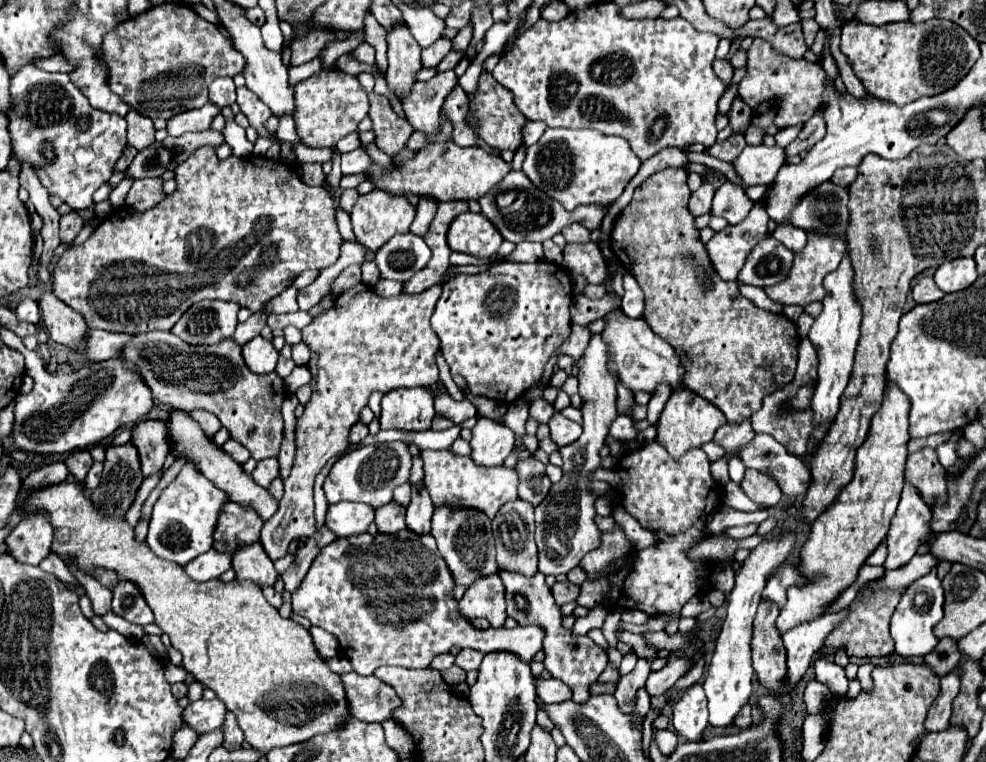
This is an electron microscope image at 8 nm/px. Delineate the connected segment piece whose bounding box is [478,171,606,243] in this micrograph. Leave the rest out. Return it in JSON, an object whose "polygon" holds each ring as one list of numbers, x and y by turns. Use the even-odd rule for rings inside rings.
{"polygon":[[510,171,498,185,494,185,484,197,480,197,478,203,482,207,480,213,488,221,492,221,498,233,510,243,546,241,546,239,552,239,560,229,564,229,570,223,582,223,590,231,596,231,606,215,606,209,598,209,598,205,590,205,590,207,580,205,574,211,566,211,562,203,554,201,552,197,536,189,524,171]]}

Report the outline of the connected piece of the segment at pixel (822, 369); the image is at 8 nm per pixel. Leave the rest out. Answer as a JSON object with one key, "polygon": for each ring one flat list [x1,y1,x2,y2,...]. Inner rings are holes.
{"polygon":[[848,255,844,257,840,269,830,273,824,281,826,289,830,295,824,299,824,309,820,317,814,321,810,329,810,341,818,347,818,383,814,389,812,397,812,409,814,409,814,421,822,423,826,419,834,419,838,413,838,403,840,395,846,389,846,383,850,379,852,363,854,363,854,349,858,343,858,333,860,333,860,309,858,301,854,301,854,281,852,281,852,265]]}

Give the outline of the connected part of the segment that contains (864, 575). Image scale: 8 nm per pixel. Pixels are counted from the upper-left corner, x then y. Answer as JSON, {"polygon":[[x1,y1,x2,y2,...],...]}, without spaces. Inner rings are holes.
{"polygon":[[864,565,862,571,858,573,860,577,856,577,856,581,854,581,854,587,860,591,862,585,866,585,866,583,870,583,870,581,878,581,878,579,882,579,884,573,886,573,886,571,884,571,882,567,870,567,870,565]]}

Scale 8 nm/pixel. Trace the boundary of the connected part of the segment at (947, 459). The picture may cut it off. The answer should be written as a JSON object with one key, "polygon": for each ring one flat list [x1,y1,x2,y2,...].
{"polygon":[[954,435,950,441,946,441,946,443,942,443,936,448,938,460,942,463,944,469,952,467,958,461,958,457,956,457,956,443,958,443,960,437,962,435]]}

